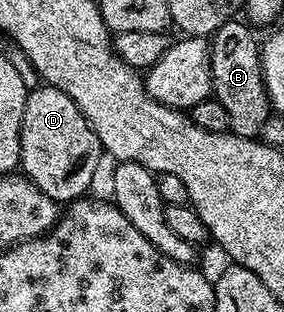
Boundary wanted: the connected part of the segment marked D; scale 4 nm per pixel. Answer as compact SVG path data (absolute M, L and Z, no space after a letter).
M47 85L29 90L20 126L20 167L26 178L38 185L38 189L42 189L46 197L50 197L55 203L67 205L87 196L88 186L95 181L96 170L100 167L100 155L102 156L102 148L94 129L90 129L86 117L82 117L78 105L74 105L74 101L66 97L66 93Z

